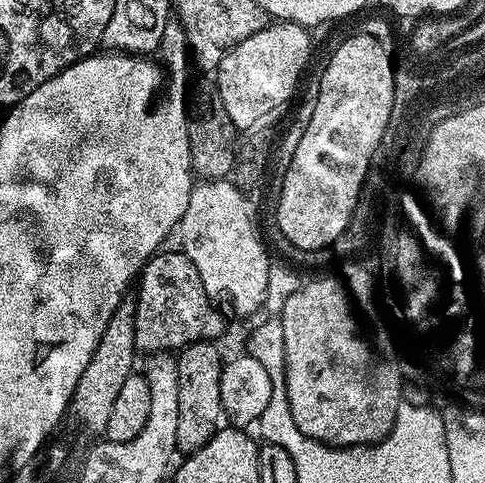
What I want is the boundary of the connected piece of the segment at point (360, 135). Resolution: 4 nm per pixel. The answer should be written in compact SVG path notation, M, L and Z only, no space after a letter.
M365 33L350 35L331 53L322 71L318 95L313 96L312 121L308 121L308 129L304 129L304 137L300 137L296 153L292 153L292 161L284 168L283 175L286 176L278 191L278 227L283 237L302 251L318 251L321 247L330 249L353 217L358 197L364 190L372 155L392 116L396 63L390 60L386 49L387 44L374 36Z

